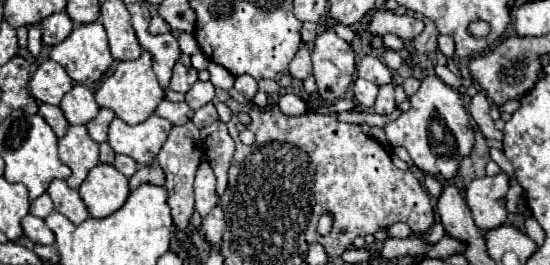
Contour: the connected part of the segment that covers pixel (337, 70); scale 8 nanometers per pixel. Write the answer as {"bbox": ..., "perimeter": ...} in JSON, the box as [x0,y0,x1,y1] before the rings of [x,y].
{"bbox":[312,29,356,101],"perimeter":[[[332,29],[318,35],[312,47],[312,65],[318,85],[318,95],[326,101],[342,97],[352,83],[356,63],[350,43],[340,39]]]}

